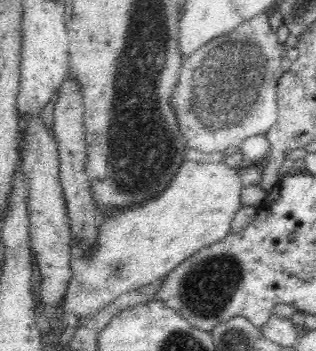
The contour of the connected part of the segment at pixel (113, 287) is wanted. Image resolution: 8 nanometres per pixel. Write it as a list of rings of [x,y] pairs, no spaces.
[[[223,158],[219,162],[185,160],[178,168],[176,178],[170,182],[168,190],[164,190],[164,196],[160,196],[158,200],[150,200],[142,206],[136,204],[124,210],[116,210],[114,214],[111,214],[111,210],[103,214],[104,222],[98,226],[98,244],[92,250],[92,254],[85,252],[72,238],[72,246],[70,246],[72,280],[68,284],[62,302],[64,312],[60,316],[60,321],[66,325],[66,328],[73,330],[82,326],[87,317],[92,316],[94,312],[98,312],[120,295],[162,279],[201,248],[228,236],[234,214],[243,207],[240,201],[240,194],[244,188],[240,179],[241,171],[242,168],[227,166]]]

